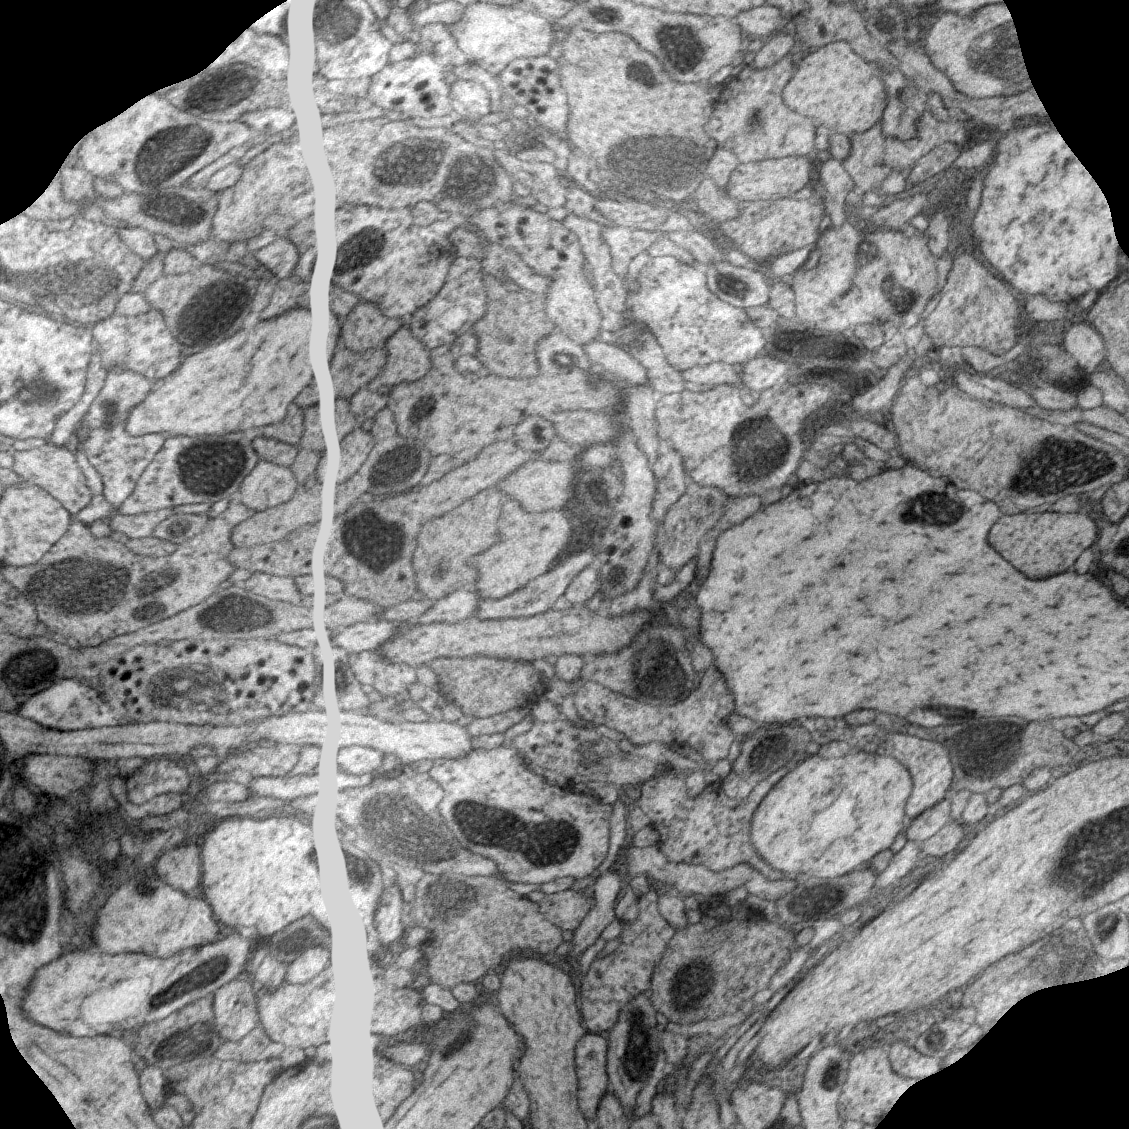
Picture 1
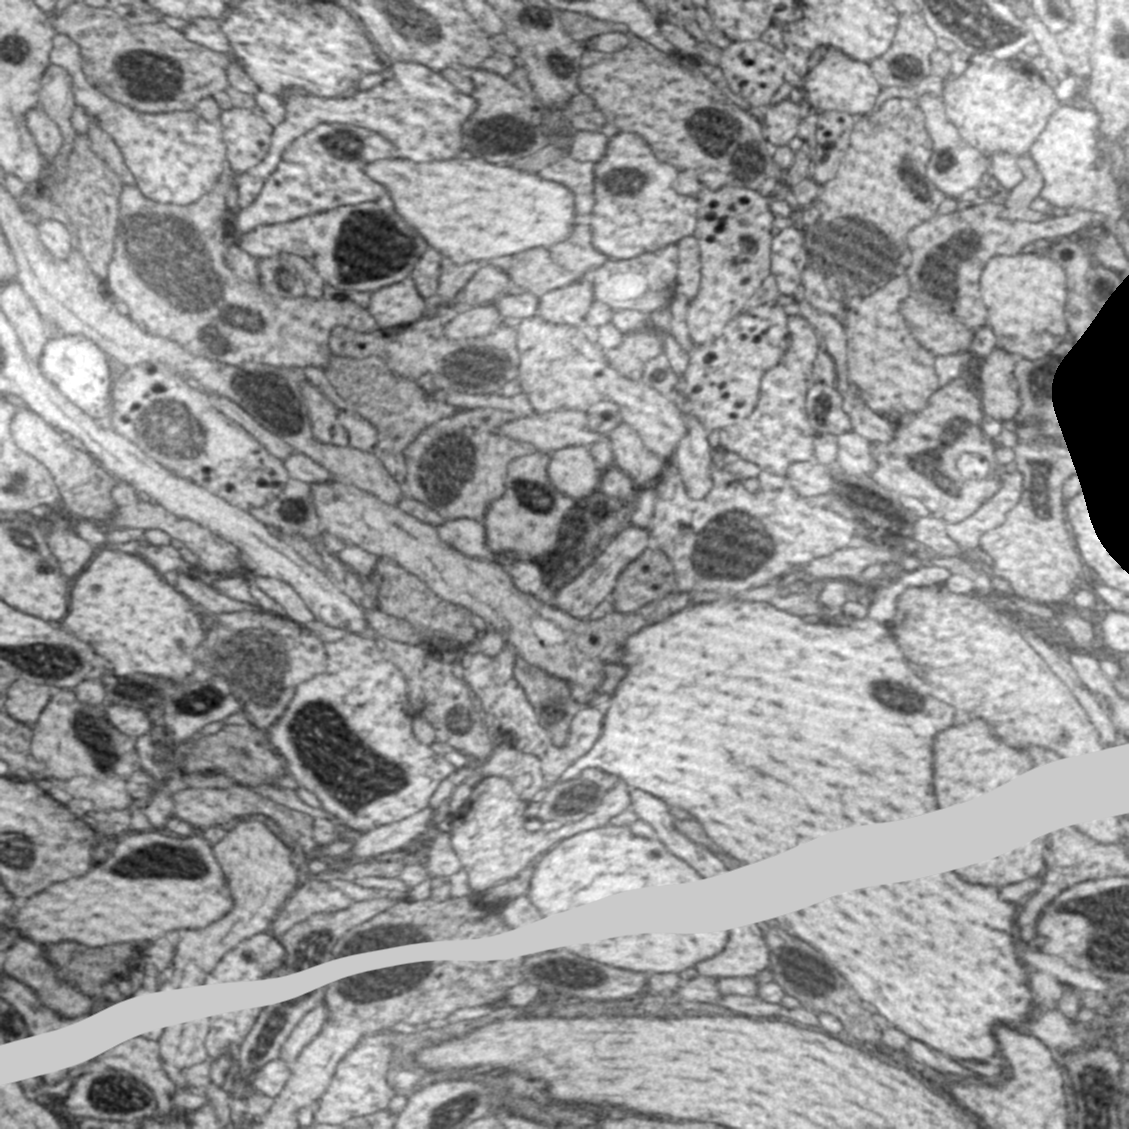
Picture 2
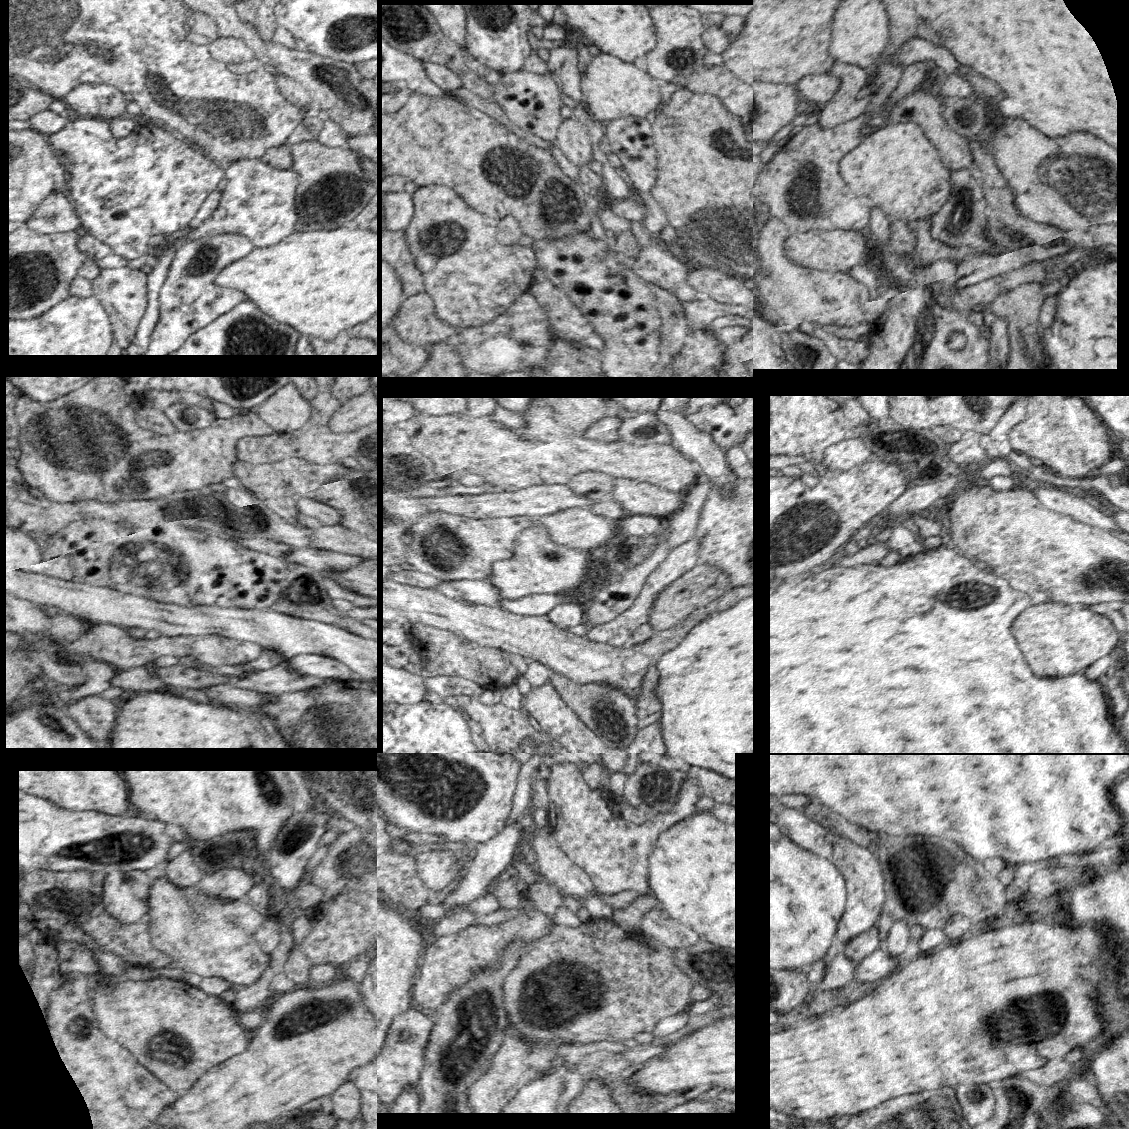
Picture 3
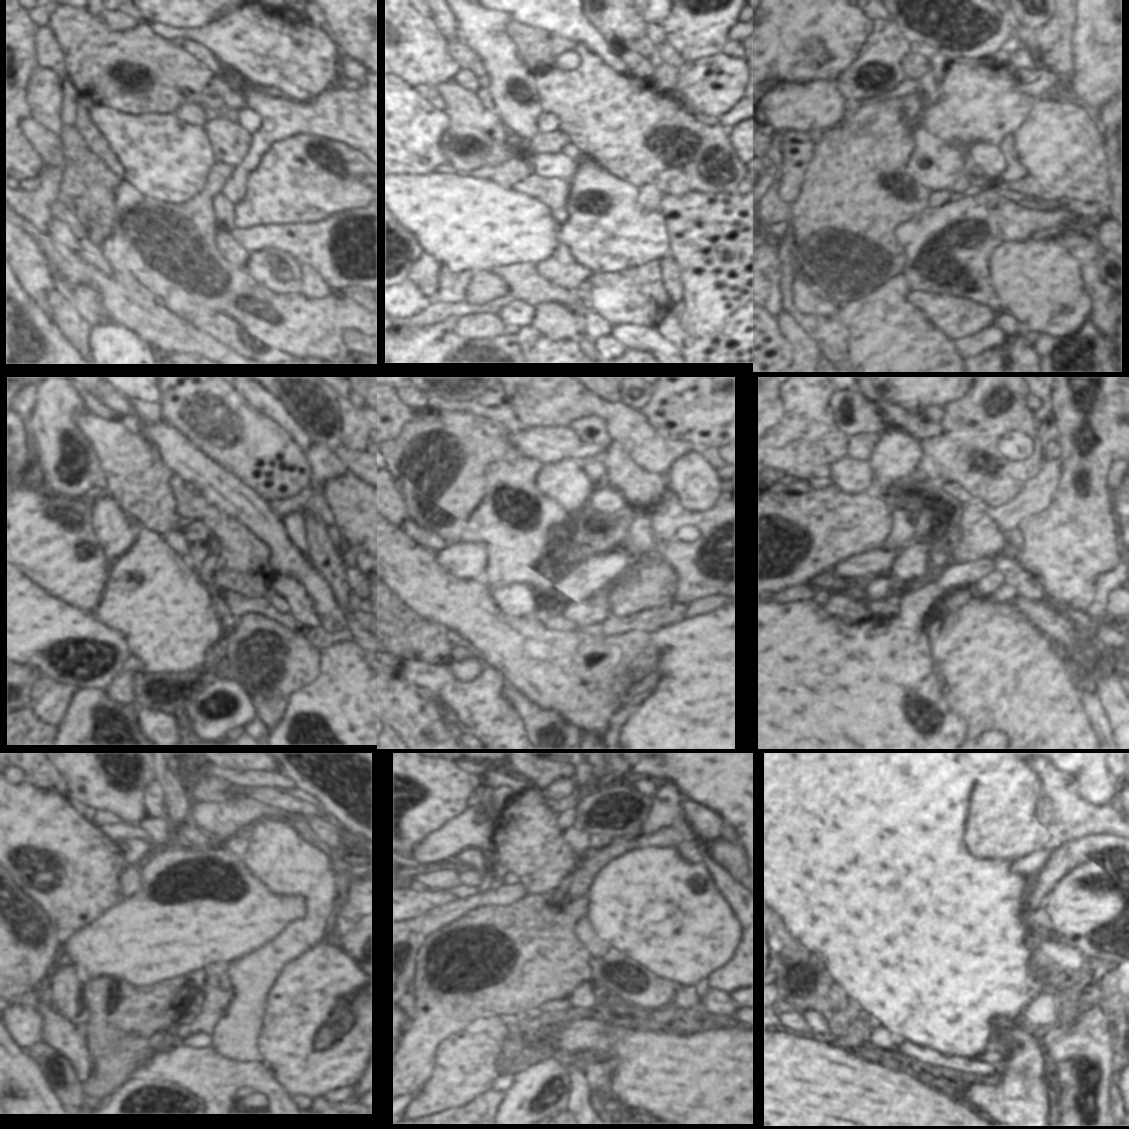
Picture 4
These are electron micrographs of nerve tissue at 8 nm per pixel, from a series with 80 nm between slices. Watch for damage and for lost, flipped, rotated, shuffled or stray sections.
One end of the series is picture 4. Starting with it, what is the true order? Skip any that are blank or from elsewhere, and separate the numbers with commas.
4, 2, 3, 1

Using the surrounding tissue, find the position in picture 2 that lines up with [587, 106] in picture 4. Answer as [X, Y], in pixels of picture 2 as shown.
[634, 85]

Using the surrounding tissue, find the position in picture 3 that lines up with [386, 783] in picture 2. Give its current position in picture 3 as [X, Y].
[472, 790]

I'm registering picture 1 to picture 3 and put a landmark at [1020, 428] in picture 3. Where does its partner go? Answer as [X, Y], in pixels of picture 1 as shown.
[938, 313]

